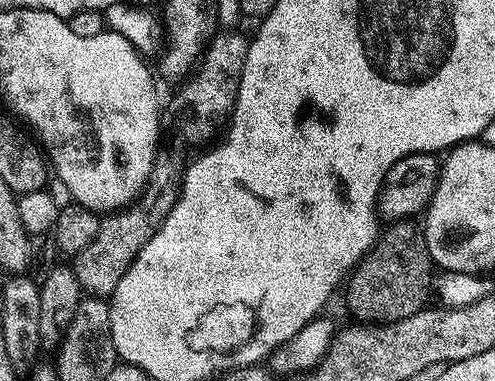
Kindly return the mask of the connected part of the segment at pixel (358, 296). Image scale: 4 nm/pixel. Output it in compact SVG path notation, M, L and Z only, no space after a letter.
M394 220L390 226L381 231L374 249L369 250L365 258L350 271L345 283L346 306L355 323L358 324L385 324L388 322L399 322L416 312L420 312L427 305L426 293L432 290L432 263L426 236L421 225L413 226L415 223L410 220Z

